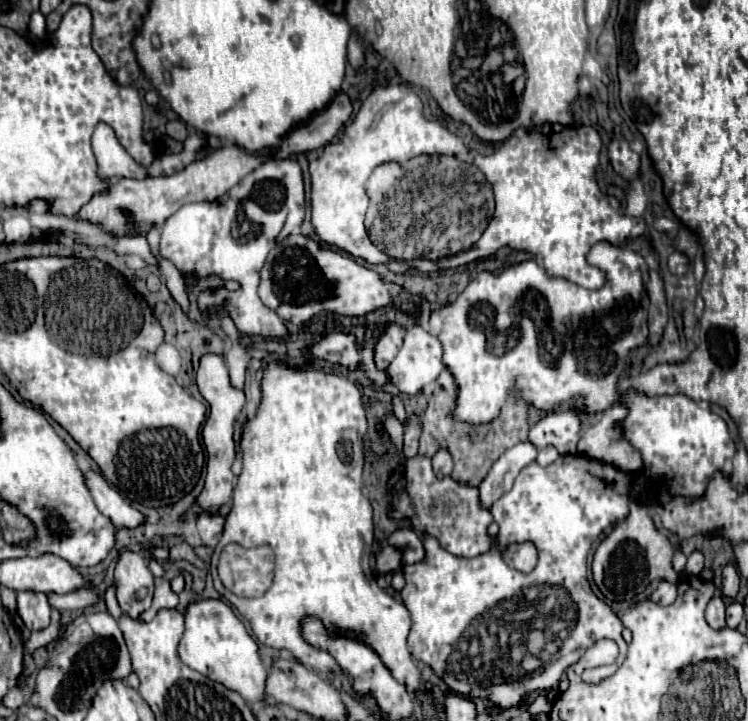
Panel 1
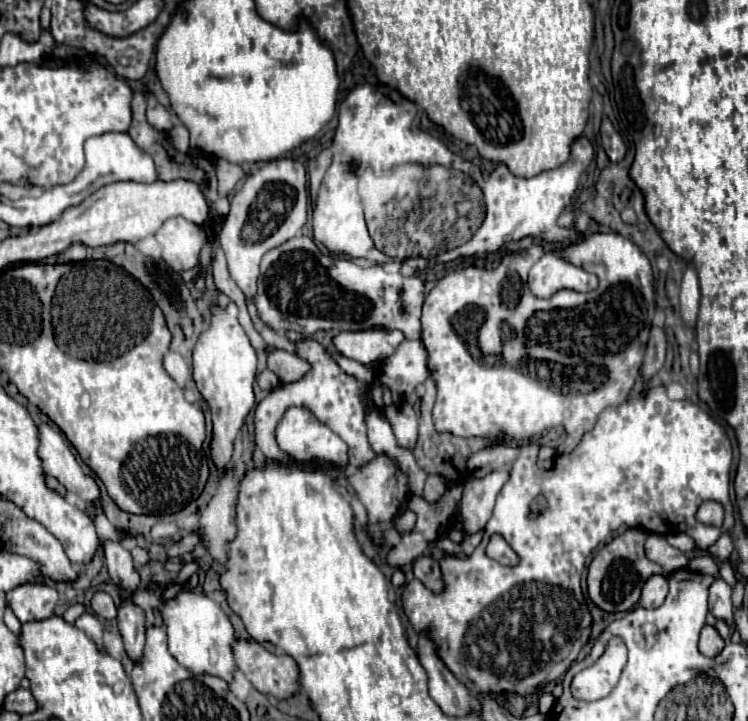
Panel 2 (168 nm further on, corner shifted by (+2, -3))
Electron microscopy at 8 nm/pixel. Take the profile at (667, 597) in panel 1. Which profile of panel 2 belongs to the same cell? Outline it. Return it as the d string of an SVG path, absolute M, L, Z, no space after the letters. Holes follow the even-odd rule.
M664 576L650 578L644 584L644 590L642 590L642 596L640 596L640 604L644 608L658 608L658 606L664 604L666 594L668 594L668 580Z

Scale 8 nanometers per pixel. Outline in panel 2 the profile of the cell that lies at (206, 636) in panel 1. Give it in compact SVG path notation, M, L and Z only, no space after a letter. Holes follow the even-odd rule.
M180 592L176 598L164 602L162 618L168 630L168 650L178 664L188 668L192 674L210 674L232 682L236 670L232 642L236 636L230 618L214 600L200 592Z

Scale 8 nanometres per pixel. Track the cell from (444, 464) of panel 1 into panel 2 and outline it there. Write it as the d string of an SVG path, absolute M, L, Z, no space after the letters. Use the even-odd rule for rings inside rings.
M430 474L426 478L426 486L424 486L424 498L428 502L436 502L438 498L442 498L442 494L446 492L446 484L438 474Z

